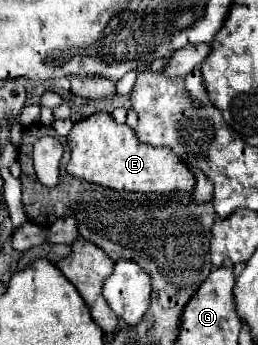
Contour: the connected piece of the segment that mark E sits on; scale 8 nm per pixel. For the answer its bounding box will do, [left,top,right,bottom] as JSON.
[67,113,195,193]

